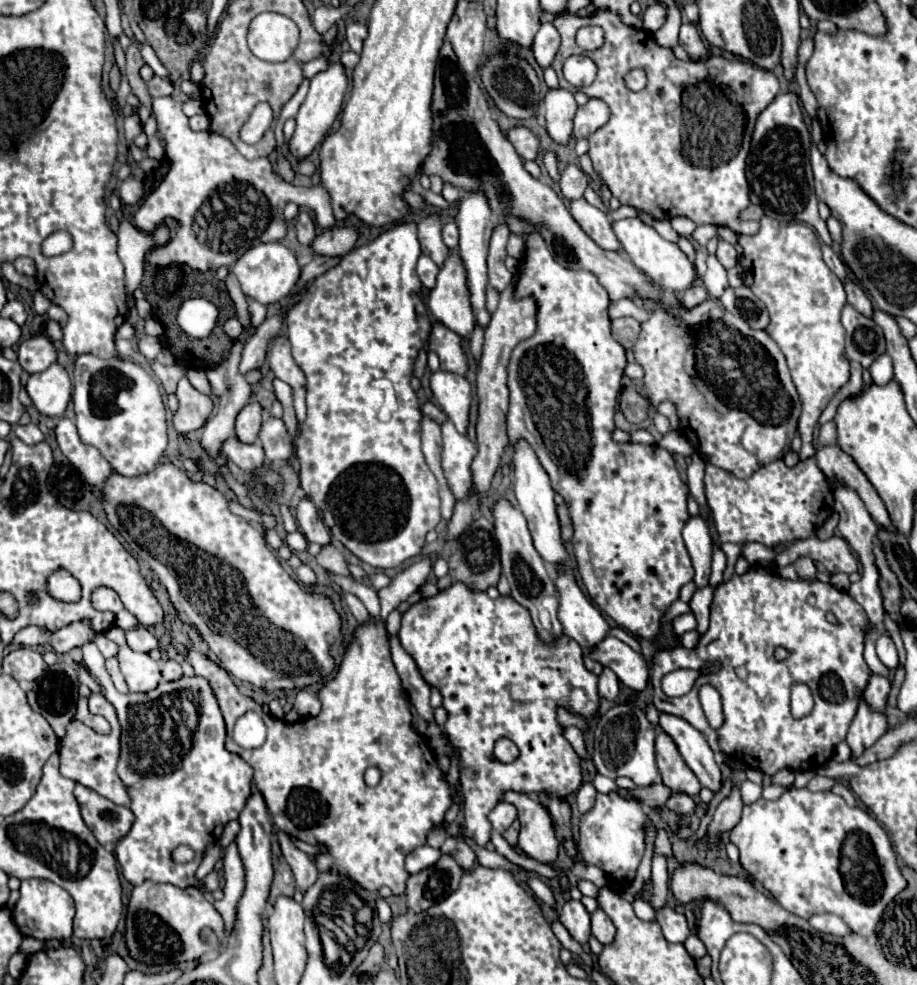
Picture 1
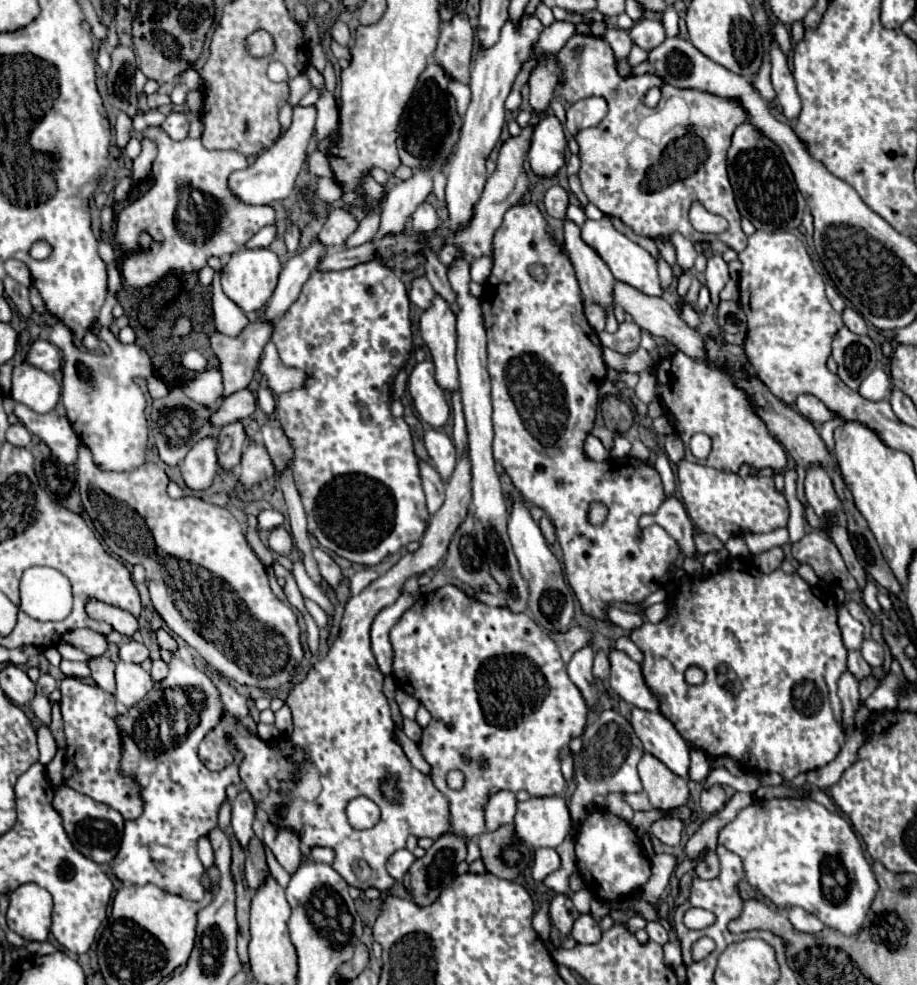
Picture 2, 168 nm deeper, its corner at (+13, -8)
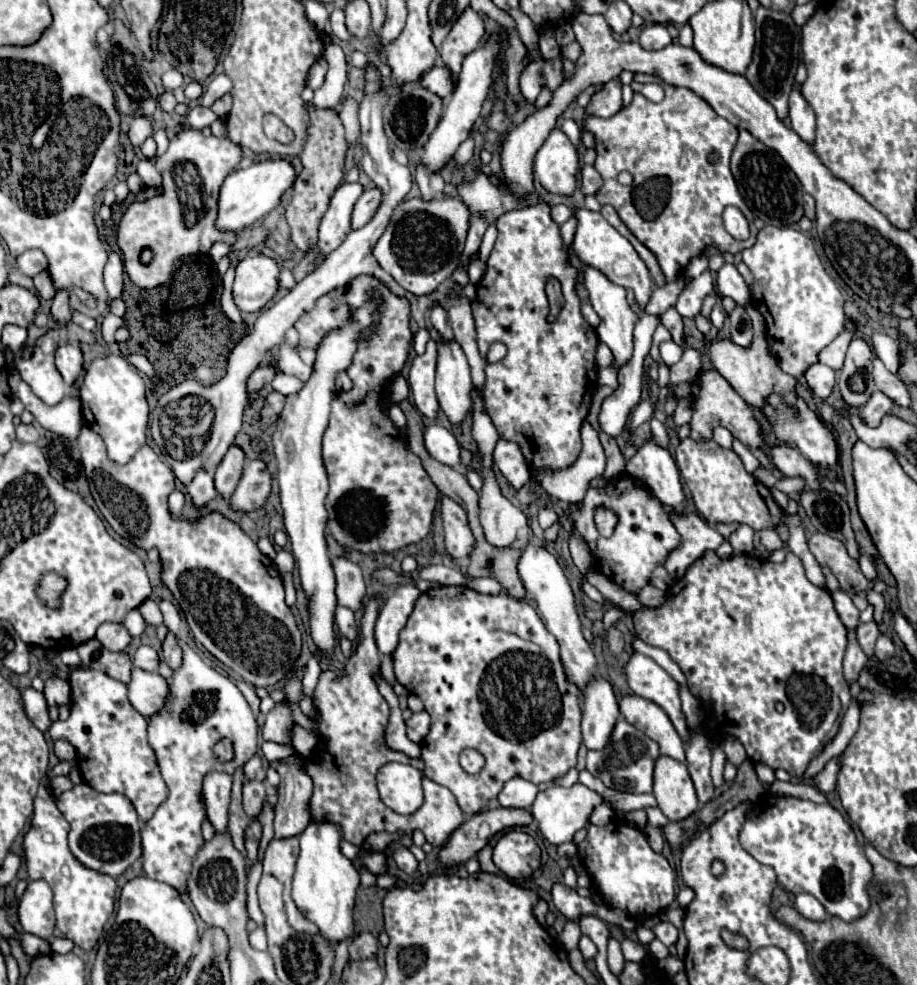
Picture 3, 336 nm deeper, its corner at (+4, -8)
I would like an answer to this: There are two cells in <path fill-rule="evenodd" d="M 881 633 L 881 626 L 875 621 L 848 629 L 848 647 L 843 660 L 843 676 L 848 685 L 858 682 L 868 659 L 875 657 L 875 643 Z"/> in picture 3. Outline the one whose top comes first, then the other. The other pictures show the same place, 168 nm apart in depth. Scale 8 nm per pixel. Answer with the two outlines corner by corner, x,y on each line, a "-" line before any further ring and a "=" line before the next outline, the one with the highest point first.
875,621
860,623
860,626
855,629
856,641
868,659
875,657
875,643
881,633
881,626
=
848,629
848,647
843,662
843,676
847,684
857,683
860,678
860,672
862,672
866,663
868,663
868,658
856,641
855,629

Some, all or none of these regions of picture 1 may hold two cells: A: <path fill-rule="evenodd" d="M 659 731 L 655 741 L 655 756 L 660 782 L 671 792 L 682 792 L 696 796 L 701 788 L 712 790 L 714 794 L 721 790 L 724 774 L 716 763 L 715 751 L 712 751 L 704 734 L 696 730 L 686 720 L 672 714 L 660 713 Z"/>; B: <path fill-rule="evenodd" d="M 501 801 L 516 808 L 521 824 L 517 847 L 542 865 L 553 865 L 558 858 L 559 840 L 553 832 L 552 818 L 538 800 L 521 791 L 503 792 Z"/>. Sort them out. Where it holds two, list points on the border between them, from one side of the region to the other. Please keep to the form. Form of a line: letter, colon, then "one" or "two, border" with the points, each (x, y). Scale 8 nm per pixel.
A: two, border (660, 730), (675, 744), (683, 762), (702, 786)
B: one

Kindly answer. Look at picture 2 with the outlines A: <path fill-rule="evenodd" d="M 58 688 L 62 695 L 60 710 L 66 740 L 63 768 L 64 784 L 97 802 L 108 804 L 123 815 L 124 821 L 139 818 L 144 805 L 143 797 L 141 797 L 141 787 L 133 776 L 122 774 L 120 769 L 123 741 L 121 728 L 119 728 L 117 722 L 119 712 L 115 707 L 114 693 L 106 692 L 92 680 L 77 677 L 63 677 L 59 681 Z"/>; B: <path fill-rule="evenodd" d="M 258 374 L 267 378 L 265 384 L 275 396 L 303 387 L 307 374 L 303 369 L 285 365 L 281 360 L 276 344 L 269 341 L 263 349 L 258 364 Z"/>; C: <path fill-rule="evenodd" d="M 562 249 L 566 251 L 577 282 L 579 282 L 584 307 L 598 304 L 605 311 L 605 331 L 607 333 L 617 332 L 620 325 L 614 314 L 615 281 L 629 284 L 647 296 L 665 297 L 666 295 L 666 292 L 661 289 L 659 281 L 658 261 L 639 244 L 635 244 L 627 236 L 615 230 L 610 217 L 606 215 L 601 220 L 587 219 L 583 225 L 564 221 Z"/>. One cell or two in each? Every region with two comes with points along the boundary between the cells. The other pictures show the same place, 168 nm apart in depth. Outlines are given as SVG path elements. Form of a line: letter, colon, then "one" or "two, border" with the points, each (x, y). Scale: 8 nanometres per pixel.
A: one
B: one
C: two, border (580, 225), (580, 238), (607, 266), (615, 280)

